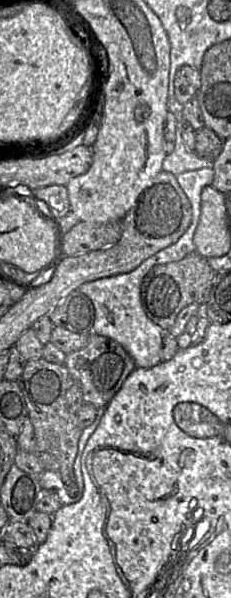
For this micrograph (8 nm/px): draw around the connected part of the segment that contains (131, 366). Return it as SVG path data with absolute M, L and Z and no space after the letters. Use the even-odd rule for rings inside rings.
M90 334L87 345L75 352L66 354L64 365L73 381L79 383L84 403L97 408L105 408L120 390L128 375L136 368L133 358L117 341L101 335Z

